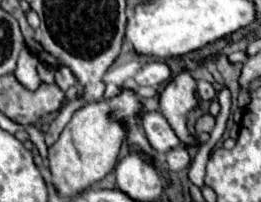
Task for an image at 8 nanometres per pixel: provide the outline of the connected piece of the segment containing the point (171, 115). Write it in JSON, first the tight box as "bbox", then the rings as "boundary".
{"bbox":[160,72,198,146],"boundary":[[[188,72],[174,76],[160,92],[160,112],[166,116],[166,120],[172,124],[174,132],[186,146],[194,144],[194,136],[188,132],[188,114],[196,110],[198,102],[196,80]]]}

